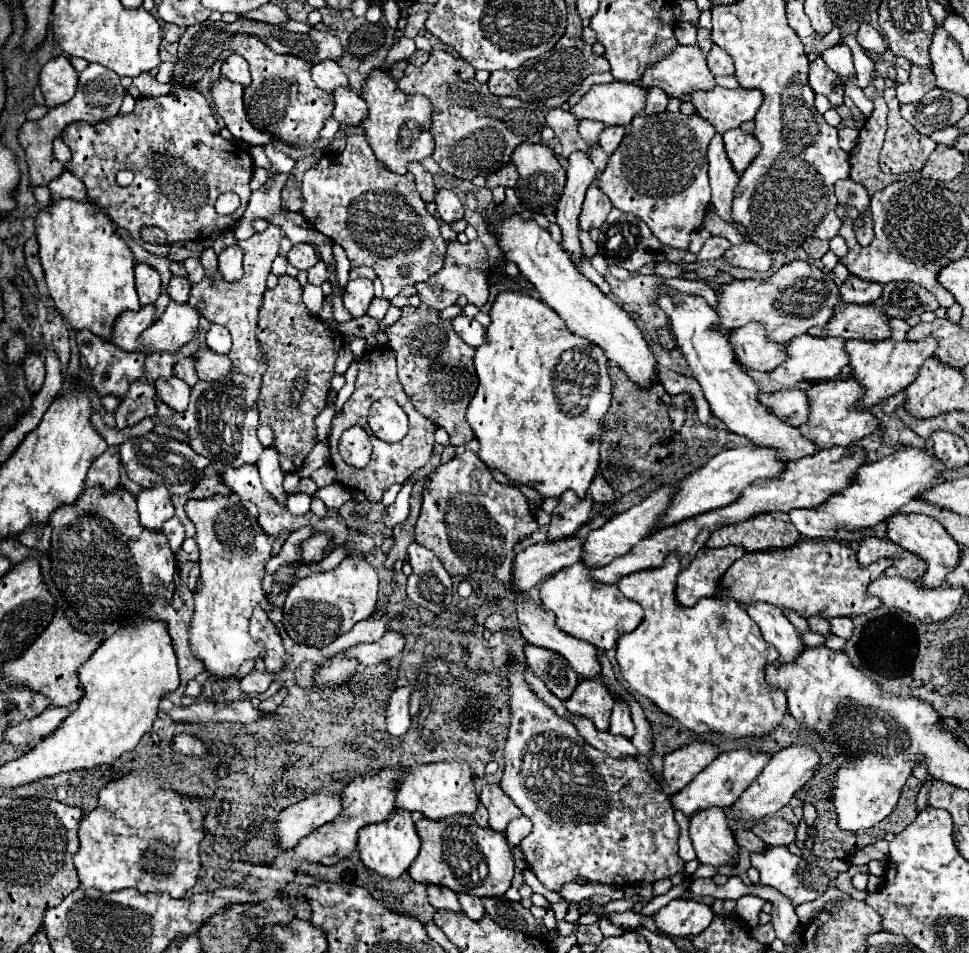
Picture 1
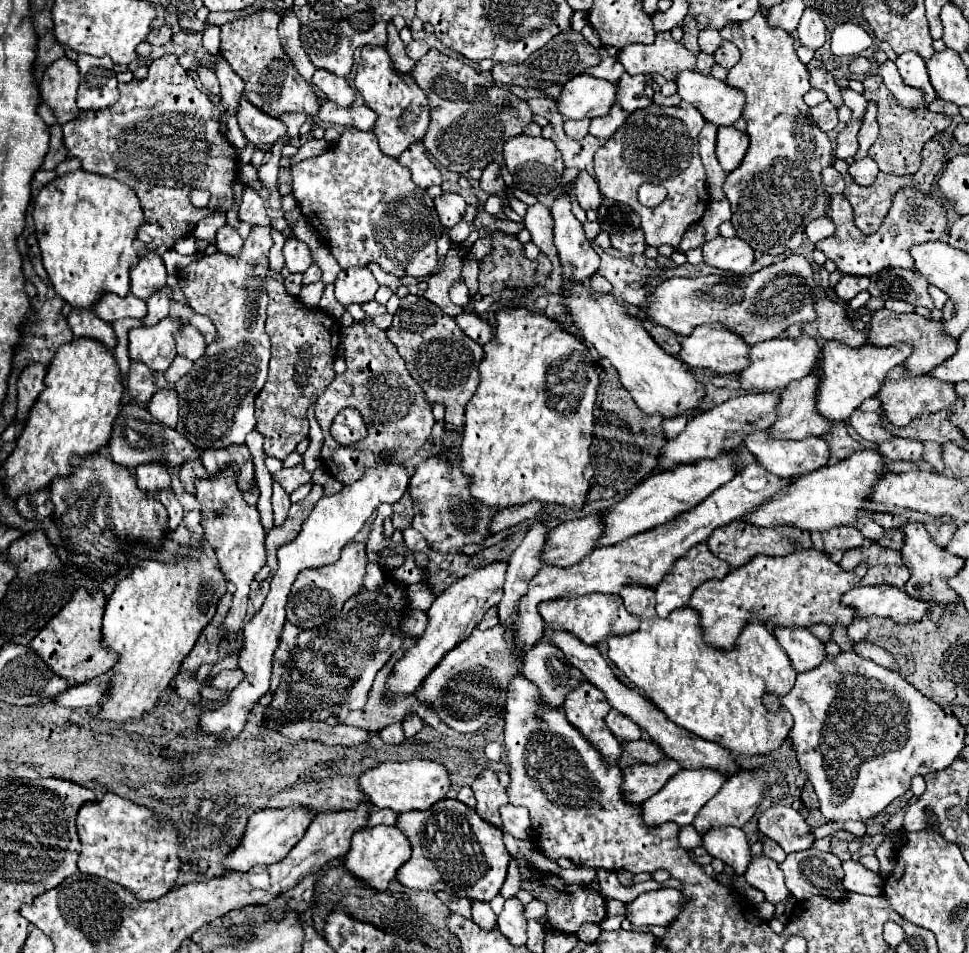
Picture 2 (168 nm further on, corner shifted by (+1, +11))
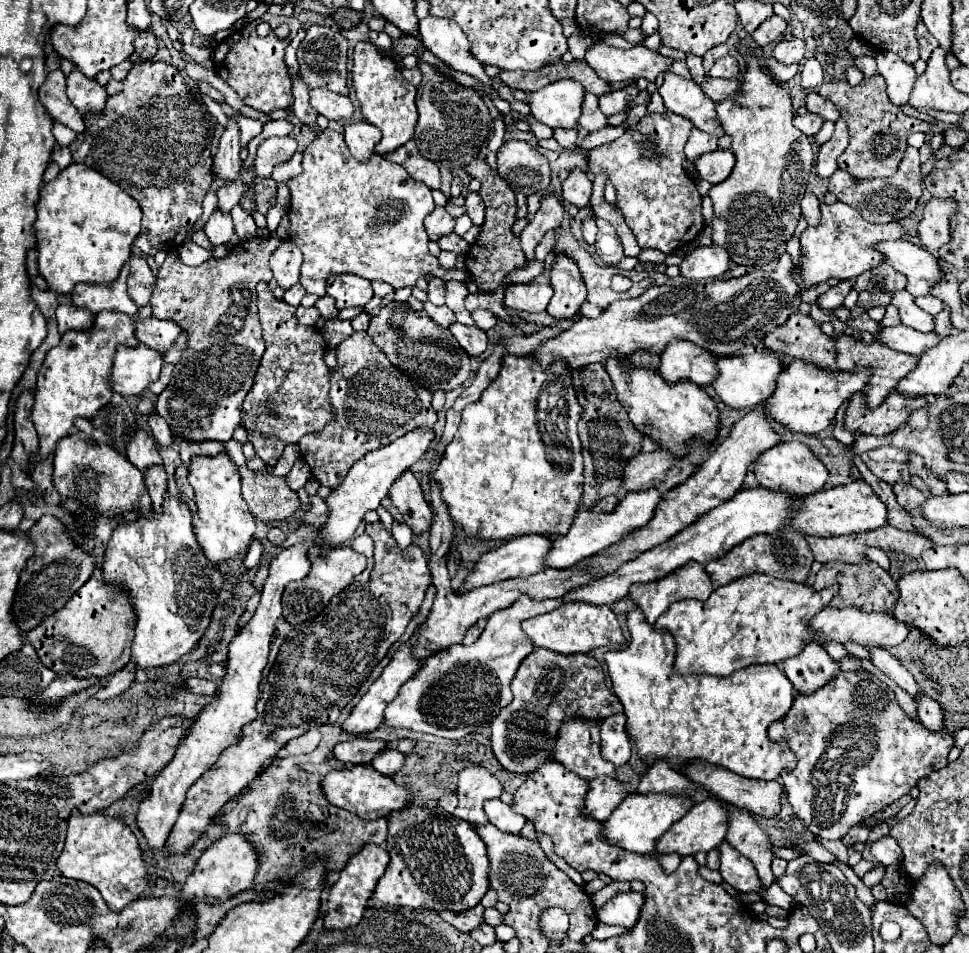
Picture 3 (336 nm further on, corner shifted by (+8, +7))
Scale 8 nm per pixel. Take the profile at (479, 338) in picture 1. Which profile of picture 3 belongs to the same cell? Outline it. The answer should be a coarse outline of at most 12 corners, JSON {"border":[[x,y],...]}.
{"border":[[450,325],[470,357],[486,351],[488,339],[480,327]]}

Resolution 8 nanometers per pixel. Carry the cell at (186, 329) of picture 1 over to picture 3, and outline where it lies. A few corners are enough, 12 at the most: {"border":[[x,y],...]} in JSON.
{"border":[[146,345],[118,347],[112,391],[142,395],[162,369]]}

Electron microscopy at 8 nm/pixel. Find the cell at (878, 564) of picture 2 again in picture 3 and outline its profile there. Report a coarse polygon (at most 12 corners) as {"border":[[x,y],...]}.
{"border":[[874,561],[822,565],[814,591],[834,609],[892,613],[898,587]]}

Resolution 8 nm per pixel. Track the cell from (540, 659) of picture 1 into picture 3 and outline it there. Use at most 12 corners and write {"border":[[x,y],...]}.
{"border":[[534,649],[492,721],[512,773],[552,757],[560,725],[622,713],[592,655]]}

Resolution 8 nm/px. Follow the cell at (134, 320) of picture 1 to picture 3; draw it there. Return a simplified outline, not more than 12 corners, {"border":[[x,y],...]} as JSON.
{"border":[[129,262],[116,283],[76,283],[72,301],[92,313],[136,313],[126,293]]}

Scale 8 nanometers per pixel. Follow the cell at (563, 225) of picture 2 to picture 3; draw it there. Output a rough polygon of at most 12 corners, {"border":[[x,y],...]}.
{"border":[[558,255],[550,271],[548,313],[574,319],[586,285],[572,259]]}

